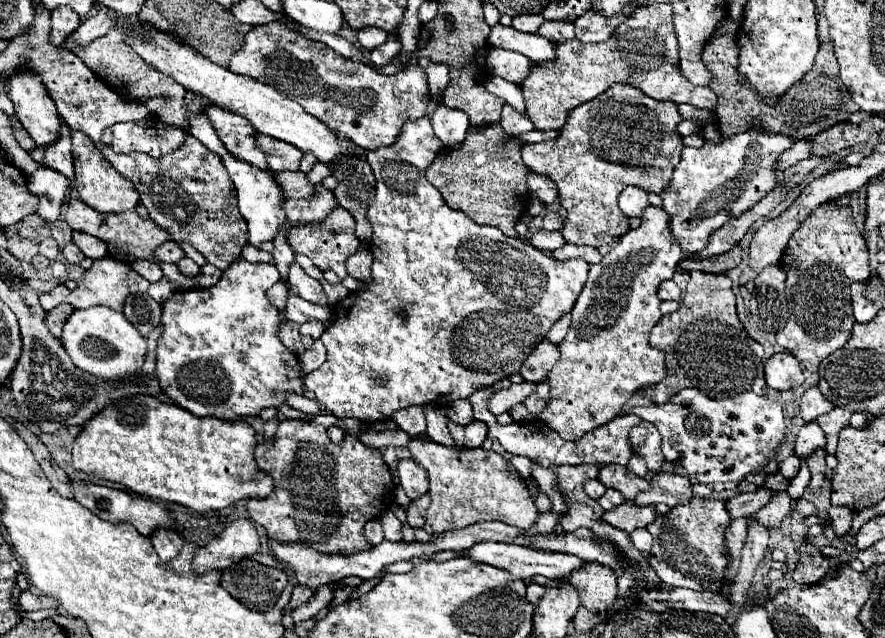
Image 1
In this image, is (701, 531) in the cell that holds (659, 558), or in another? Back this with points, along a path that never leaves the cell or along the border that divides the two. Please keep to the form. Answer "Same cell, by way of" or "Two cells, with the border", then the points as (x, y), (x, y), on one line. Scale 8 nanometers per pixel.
Same cell, by way of (680, 542)

